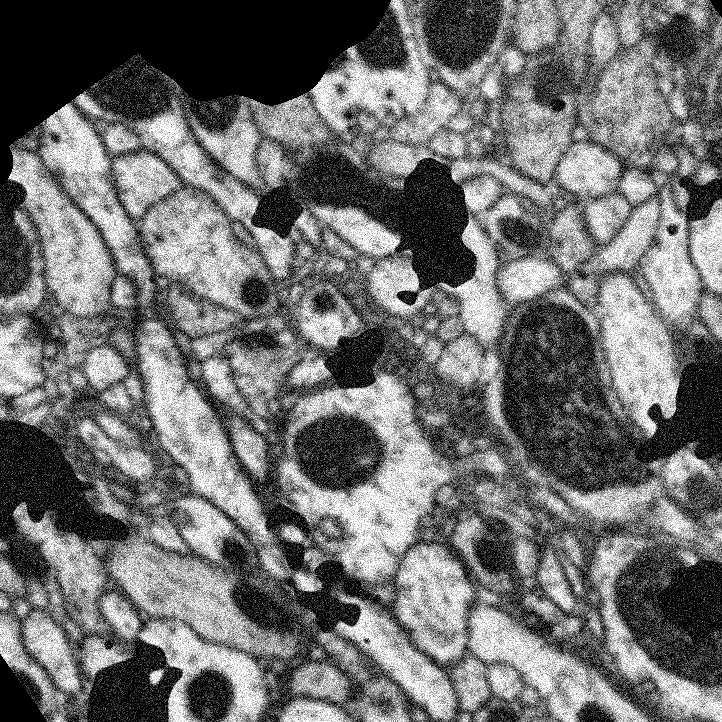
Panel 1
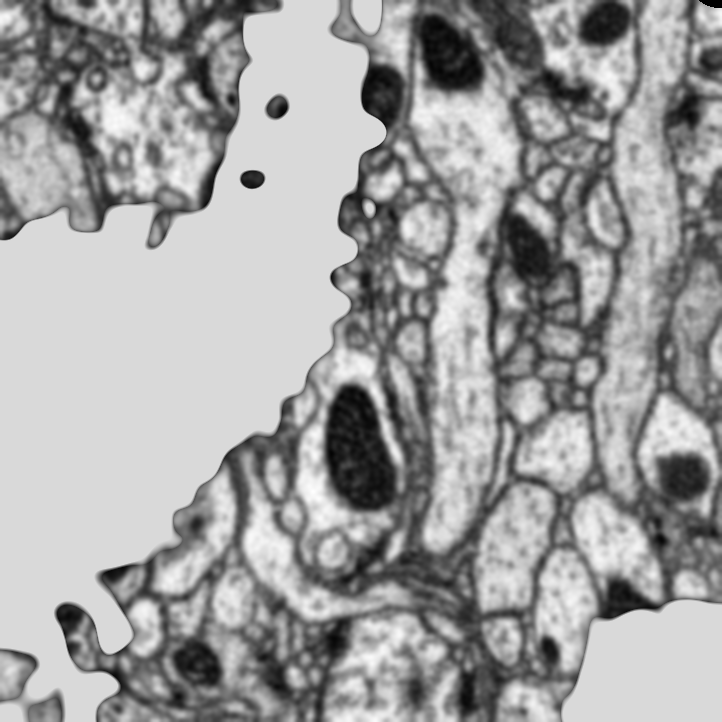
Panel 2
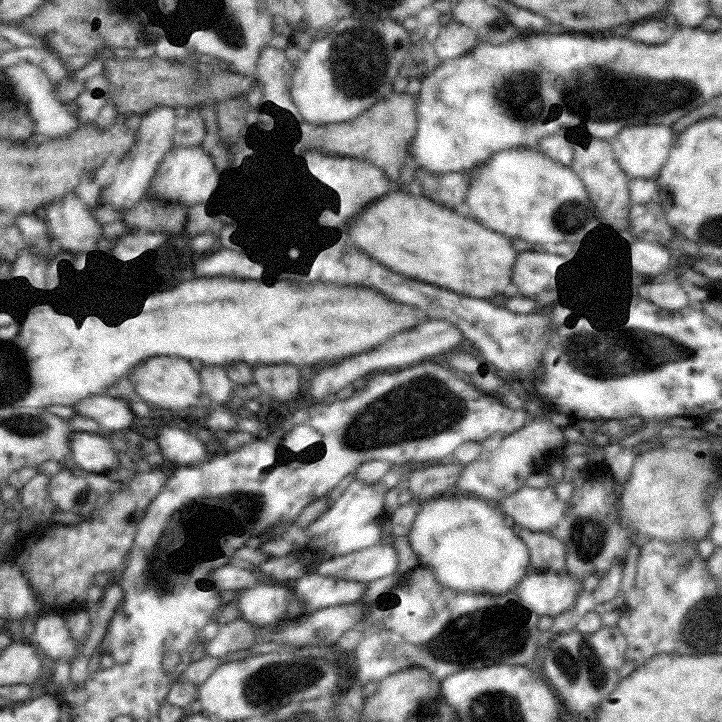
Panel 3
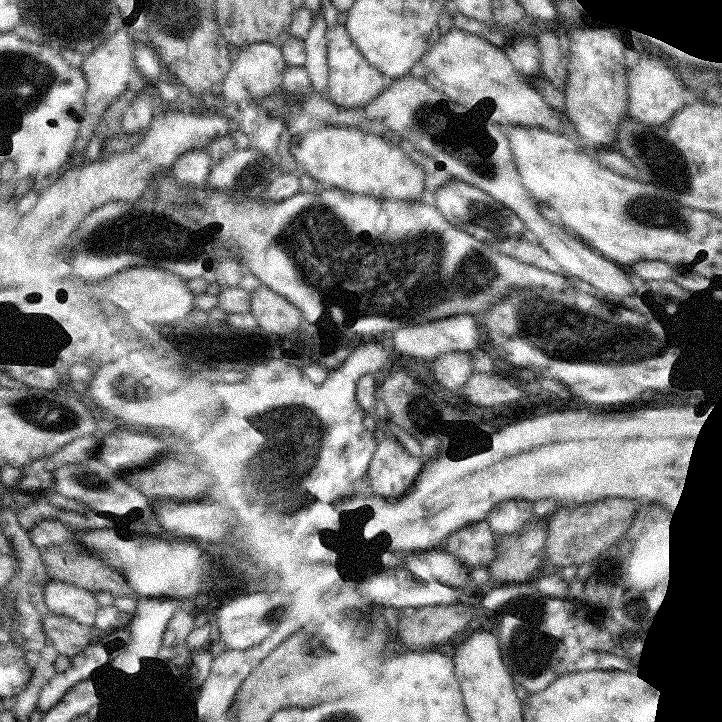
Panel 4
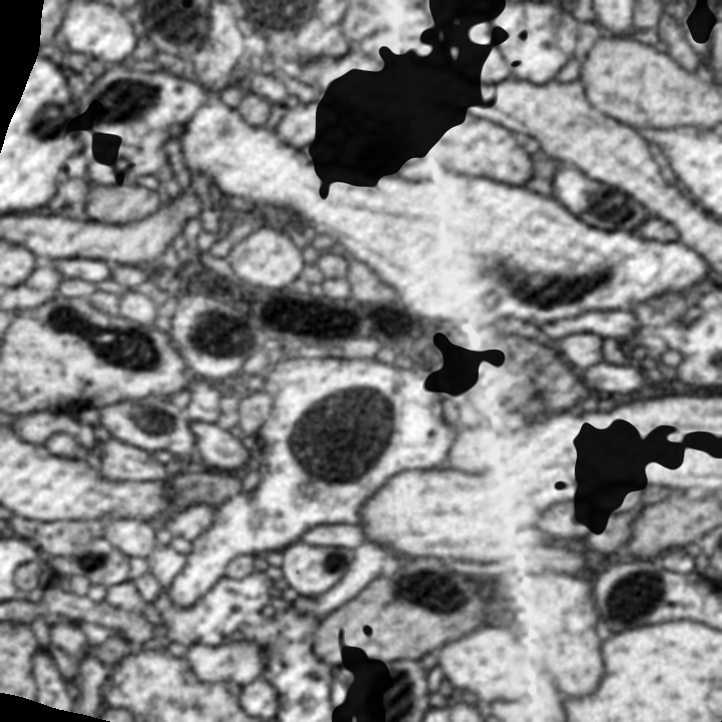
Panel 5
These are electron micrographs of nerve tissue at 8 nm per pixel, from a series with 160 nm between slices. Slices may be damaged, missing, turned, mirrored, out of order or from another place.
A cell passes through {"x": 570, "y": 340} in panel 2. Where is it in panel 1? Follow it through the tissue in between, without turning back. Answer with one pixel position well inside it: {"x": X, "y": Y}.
{"x": 605, "y": 217}

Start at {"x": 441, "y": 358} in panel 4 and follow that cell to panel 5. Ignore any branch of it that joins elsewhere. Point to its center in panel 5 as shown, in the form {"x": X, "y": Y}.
{"x": 586, "y": 350}

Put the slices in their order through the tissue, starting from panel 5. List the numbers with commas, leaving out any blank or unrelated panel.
5, 4, 1, 3, 2

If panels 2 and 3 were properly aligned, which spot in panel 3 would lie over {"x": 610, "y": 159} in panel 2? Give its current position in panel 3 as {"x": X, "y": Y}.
{"x": 46, "y": 214}

